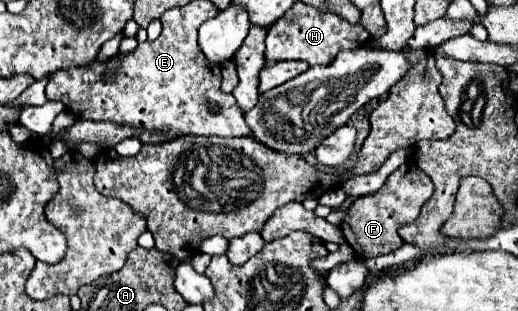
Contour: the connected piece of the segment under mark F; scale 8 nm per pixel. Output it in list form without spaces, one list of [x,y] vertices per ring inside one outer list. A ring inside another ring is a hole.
[[[404,163],[386,179],[386,183],[370,195],[358,197],[344,217],[340,225],[344,239],[348,239],[350,247],[358,257],[378,257],[390,251],[396,251],[402,245],[398,229],[420,215],[420,207],[432,197],[432,181],[420,171],[414,163]]]

